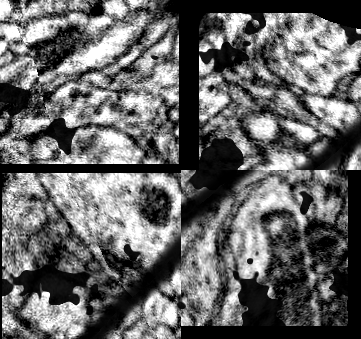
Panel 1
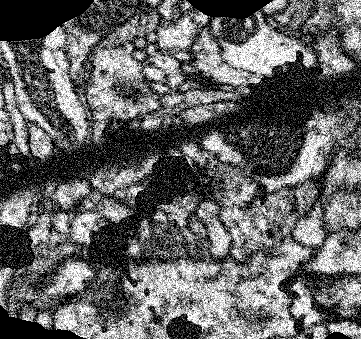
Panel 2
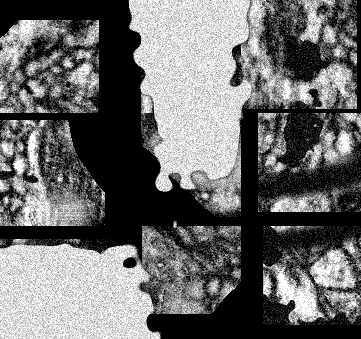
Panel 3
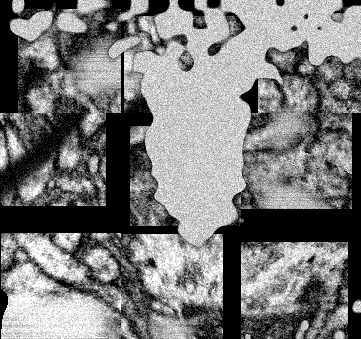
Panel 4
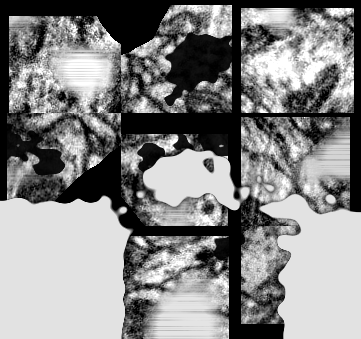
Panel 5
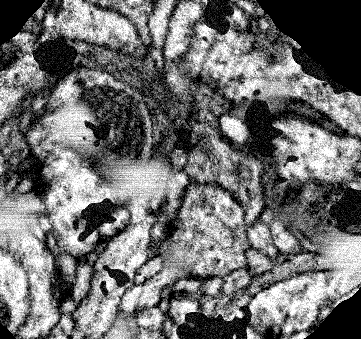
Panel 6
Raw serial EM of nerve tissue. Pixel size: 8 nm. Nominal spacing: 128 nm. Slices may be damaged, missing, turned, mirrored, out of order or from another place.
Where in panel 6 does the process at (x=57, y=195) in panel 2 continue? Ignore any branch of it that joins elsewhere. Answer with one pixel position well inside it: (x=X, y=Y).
(x=258, y=262)

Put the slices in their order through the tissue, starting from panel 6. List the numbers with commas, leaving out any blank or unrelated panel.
6, 2, 1, 5, 4, 3

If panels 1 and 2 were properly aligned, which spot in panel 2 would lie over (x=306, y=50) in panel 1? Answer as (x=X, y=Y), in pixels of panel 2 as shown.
(x=118, y=318)

